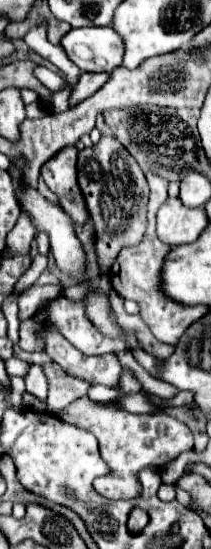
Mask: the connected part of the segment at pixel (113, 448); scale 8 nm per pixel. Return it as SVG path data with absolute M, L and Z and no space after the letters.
M81 397L57 415L67 423L91 431L97 437L101 459L109 465L109 473L105 477L96 478L93 485L100 495L111 500L129 500L139 496L141 485L137 473L143 467L153 465L159 469L169 459L175 459L179 453L193 447L193 435L189 427L165 413L133 415L111 405L97 405L87 397Z

